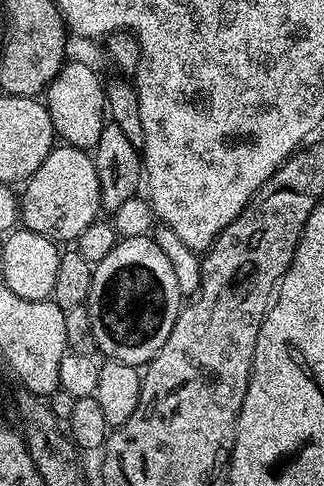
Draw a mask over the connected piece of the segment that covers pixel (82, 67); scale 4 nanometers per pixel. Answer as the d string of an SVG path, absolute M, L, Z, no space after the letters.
M69 60L61 66L56 77L48 84L46 104L53 134L63 144L85 151L95 150L106 124L106 102L102 80L86 62Z

